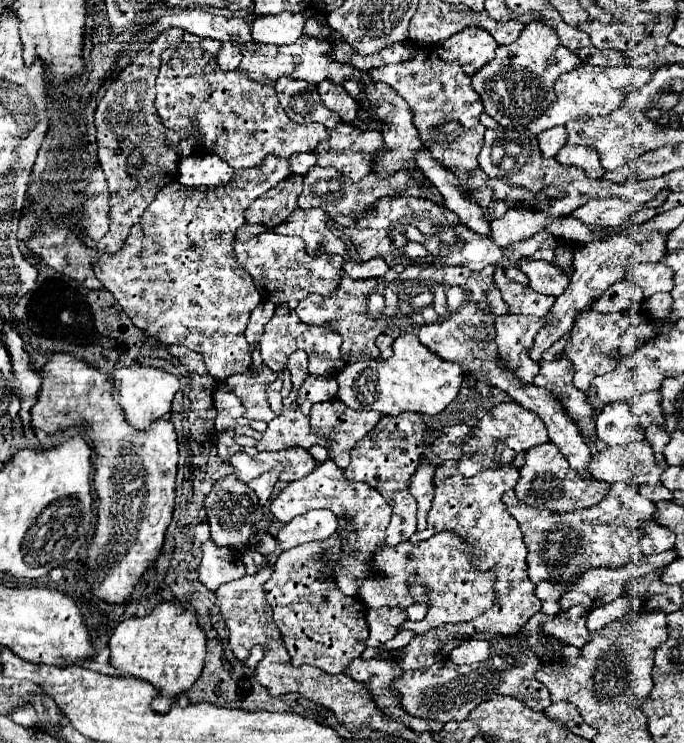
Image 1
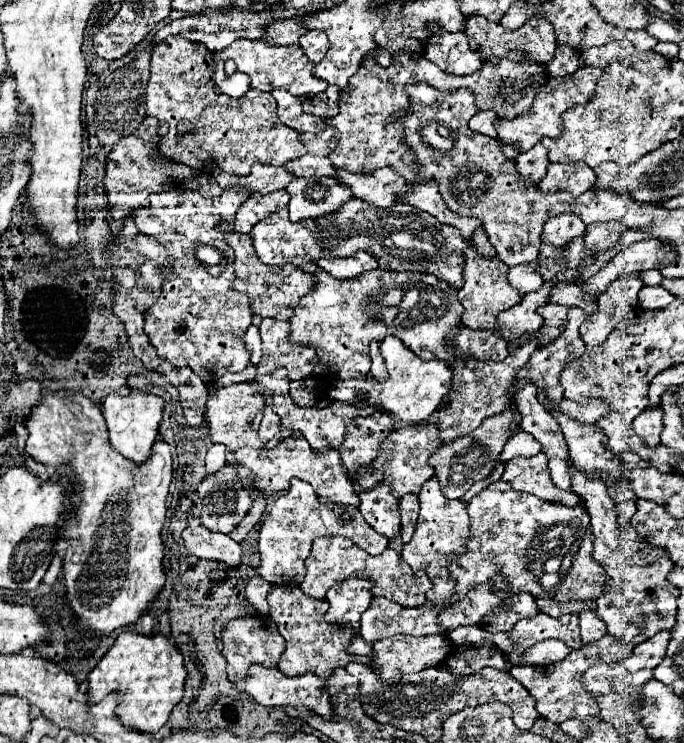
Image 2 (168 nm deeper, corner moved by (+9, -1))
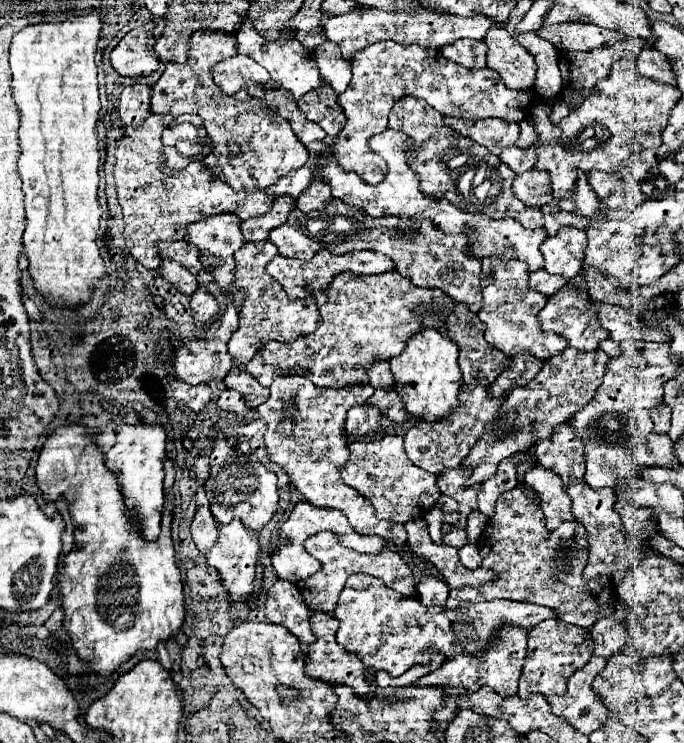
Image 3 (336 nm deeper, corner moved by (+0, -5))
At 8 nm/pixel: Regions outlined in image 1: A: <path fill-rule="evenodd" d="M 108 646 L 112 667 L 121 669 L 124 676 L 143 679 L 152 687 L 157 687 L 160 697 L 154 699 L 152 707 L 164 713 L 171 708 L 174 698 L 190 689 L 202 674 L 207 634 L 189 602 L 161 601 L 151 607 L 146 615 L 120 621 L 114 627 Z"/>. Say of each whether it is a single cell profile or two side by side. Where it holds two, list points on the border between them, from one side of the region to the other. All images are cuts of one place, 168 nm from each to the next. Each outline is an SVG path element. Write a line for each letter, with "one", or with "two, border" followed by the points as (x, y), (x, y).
A: one

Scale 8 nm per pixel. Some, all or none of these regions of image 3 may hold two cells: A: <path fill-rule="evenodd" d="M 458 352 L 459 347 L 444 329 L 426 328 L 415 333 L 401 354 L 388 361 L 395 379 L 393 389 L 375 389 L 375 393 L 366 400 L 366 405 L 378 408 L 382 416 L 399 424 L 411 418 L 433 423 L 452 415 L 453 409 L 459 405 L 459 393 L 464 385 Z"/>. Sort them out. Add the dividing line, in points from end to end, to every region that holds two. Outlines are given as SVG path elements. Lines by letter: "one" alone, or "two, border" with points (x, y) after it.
A: two, border (393, 388), (402, 400), (403, 408), (411, 417)

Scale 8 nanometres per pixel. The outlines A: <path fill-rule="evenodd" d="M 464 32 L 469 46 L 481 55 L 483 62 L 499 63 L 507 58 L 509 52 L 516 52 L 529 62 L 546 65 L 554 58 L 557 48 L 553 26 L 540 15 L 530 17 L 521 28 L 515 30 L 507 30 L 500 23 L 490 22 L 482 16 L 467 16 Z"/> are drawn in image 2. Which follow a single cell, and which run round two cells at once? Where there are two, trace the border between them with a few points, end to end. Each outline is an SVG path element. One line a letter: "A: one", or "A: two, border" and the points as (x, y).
A: one

